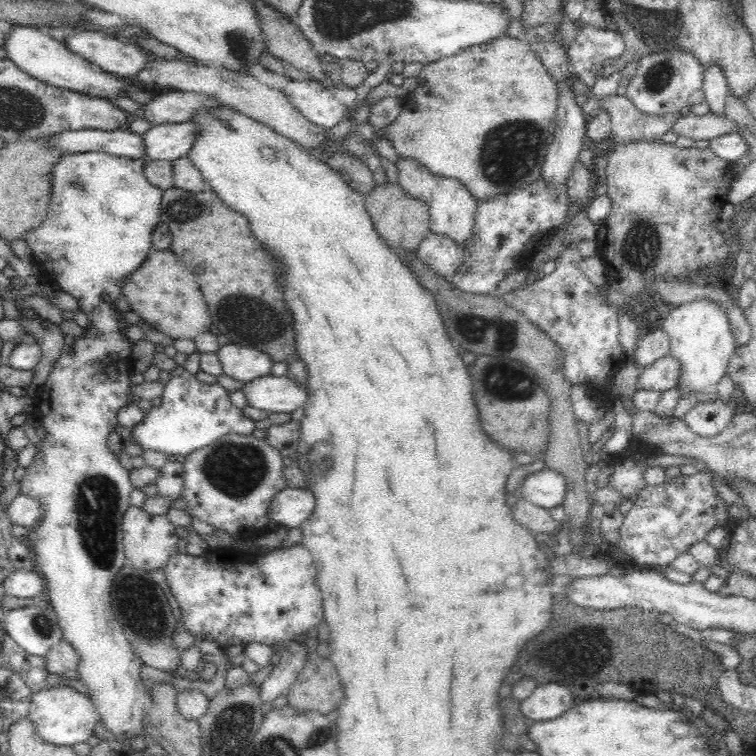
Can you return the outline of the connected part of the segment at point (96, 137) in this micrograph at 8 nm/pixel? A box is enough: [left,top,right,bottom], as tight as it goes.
[48,128,146,160]

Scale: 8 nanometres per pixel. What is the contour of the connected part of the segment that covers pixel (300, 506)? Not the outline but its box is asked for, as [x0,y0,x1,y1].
[268,486,316,528]

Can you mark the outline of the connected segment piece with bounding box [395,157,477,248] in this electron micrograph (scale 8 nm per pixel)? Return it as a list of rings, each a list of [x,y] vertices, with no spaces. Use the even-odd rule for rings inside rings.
[[[398,157],[395,163],[398,172],[397,182],[408,193],[408,196],[422,199],[429,210],[429,230],[438,236],[448,236],[464,248],[468,239],[472,238],[474,230],[474,216],[477,200],[464,186],[464,183],[456,178],[436,176],[428,171],[422,163],[410,157]]]

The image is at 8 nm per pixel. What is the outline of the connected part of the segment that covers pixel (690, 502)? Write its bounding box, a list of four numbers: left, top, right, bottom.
[617,468,733,569]

